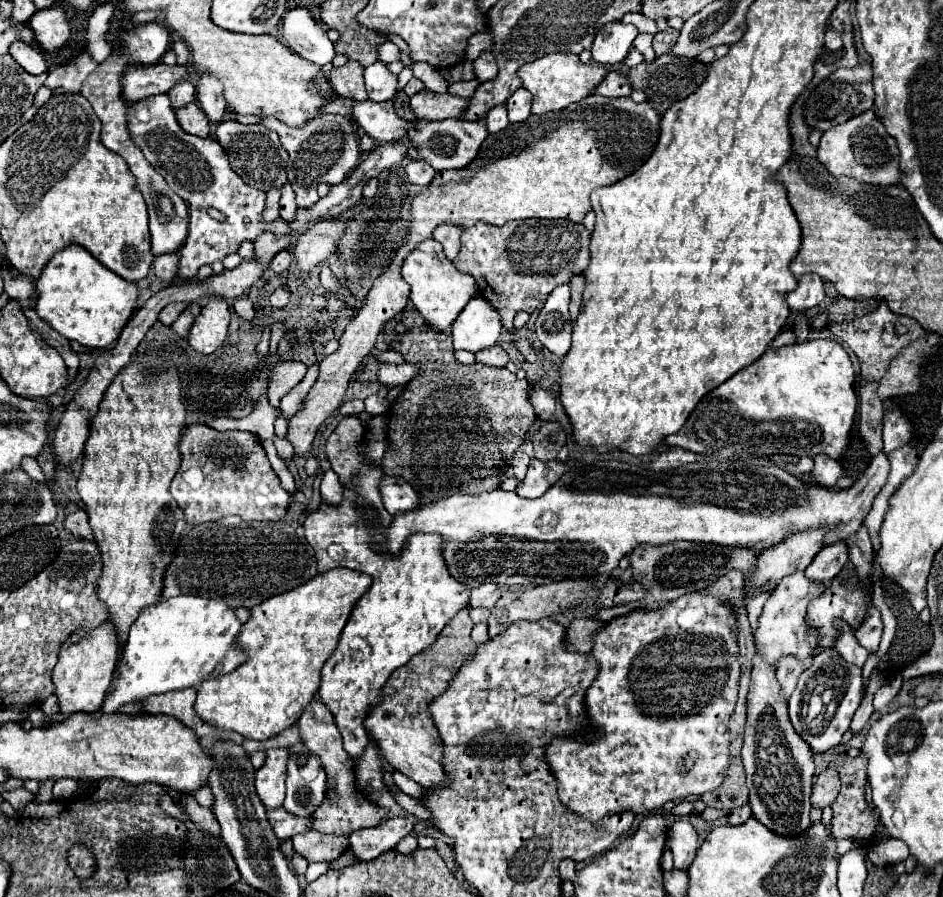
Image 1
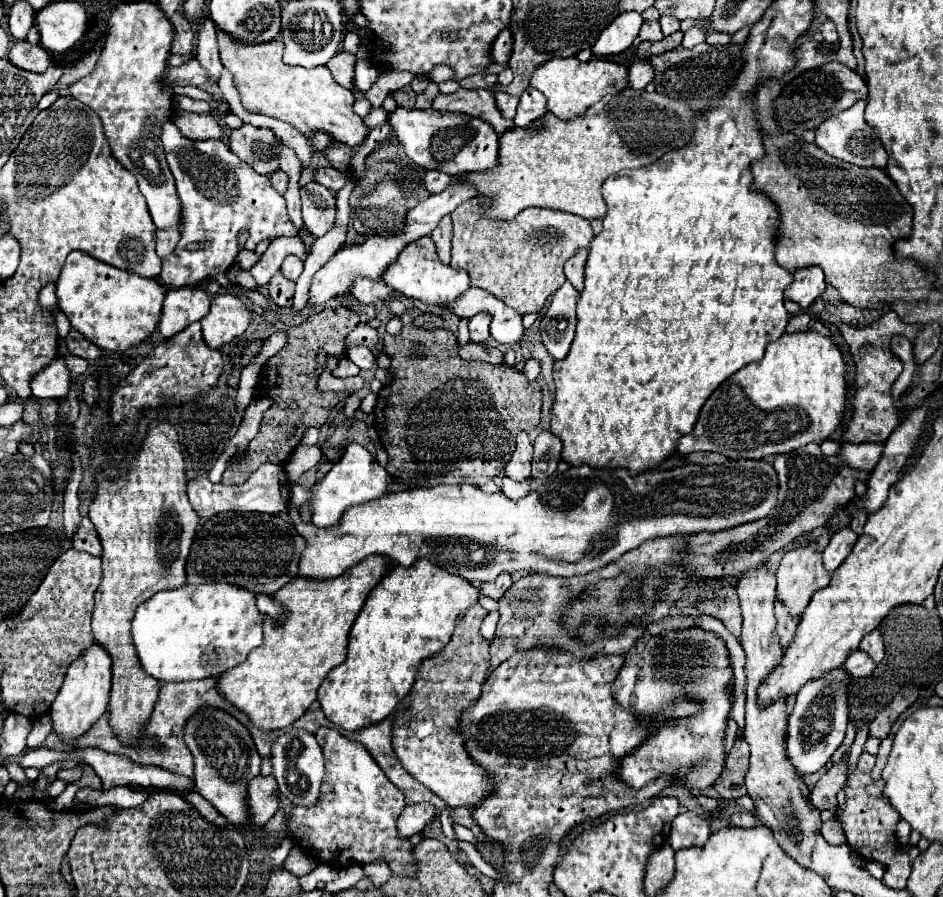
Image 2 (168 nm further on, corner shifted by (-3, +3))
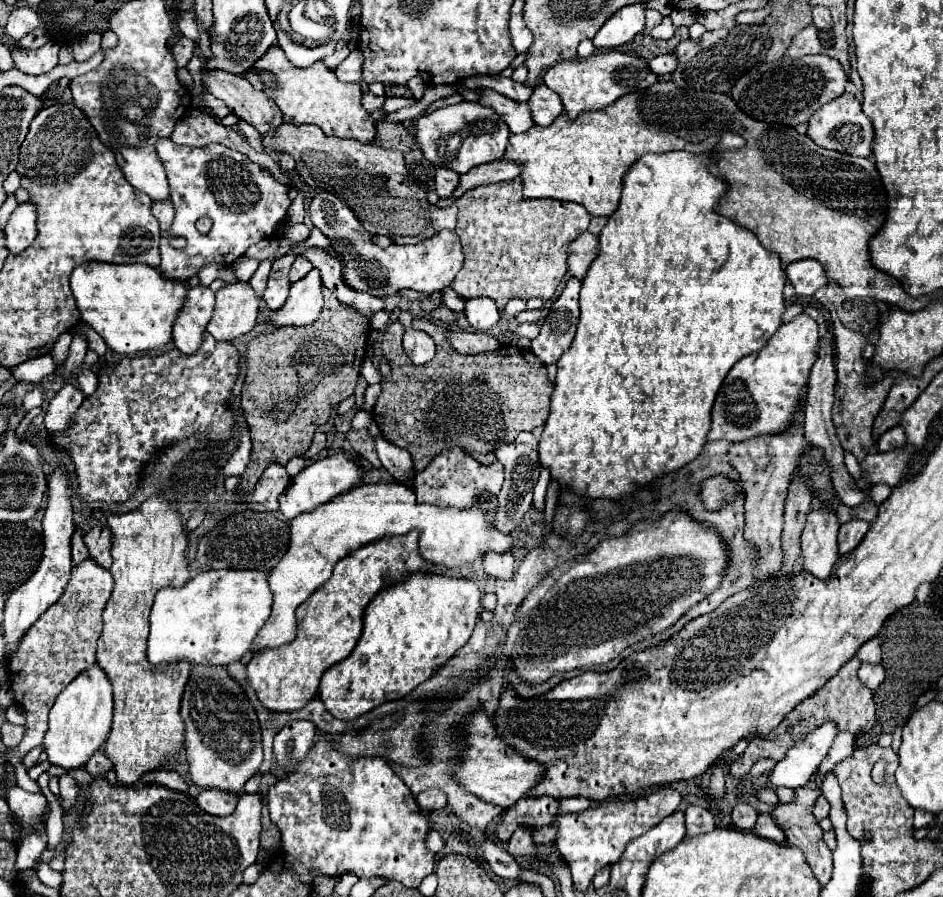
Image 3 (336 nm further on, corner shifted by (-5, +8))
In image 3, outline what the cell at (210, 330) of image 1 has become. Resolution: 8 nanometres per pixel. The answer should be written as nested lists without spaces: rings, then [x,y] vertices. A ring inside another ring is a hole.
[[[249,283],[225,285],[217,291],[215,313],[207,331],[217,341],[233,341],[255,327],[259,315],[259,297]]]

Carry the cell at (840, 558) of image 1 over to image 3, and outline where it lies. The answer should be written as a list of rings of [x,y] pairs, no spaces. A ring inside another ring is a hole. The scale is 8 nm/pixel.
[[[853,519],[845,525],[839,527],[839,535],[837,535],[837,543],[839,543],[839,555],[845,555],[849,551],[853,551],[861,539],[865,537],[869,529],[869,523],[867,521],[859,521],[859,519]]]

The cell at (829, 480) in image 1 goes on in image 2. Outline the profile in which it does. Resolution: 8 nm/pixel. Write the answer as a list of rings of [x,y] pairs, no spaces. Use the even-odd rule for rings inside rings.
[[[867,442],[867,444],[843,444],[839,458],[851,464],[851,468],[871,472],[883,454],[883,444]]]

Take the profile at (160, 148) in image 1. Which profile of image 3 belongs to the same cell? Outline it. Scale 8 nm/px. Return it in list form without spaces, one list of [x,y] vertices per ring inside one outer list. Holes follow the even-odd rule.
[[[161,139],[161,141],[157,141],[155,147],[165,165],[167,179],[171,185],[171,203],[175,205],[175,221],[169,231],[169,239],[183,237],[187,241],[187,245],[183,249],[171,247],[169,239],[161,241],[161,273],[167,279],[187,283],[191,277],[199,275],[199,271],[207,263],[233,265],[241,255],[245,255],[245,251],[253,243],[259,243],[261,239],[275,235],[275,227],[285,219],[285,213],[287,213],[287,207],[291,205],[291,201],[287,197],[289,189],[285,185],[281,185],[279,181],[275,181],[267,169],[249,161],[247,155],[233,151],[225,145],[217,145],[217,143],[211,143],[207,147],[185,147],[185,145],[173,143],[171,139]],[[199,217],[213,219],[213,227],[207,235],[199,235],[199,231],[195,229],[195,221]]]

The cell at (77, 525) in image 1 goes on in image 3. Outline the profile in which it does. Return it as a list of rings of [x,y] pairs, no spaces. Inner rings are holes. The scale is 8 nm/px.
[[[95,525],[85,537],[83,537],[89,557],[93,557],[101,567],[111,567],[111,531],[107,525]]]

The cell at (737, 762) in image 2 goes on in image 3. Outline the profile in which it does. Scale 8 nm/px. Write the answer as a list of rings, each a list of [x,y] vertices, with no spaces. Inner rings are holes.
[[[857,657],[847,661],[837,671],[837,675],[825,683],[825,687],[821,687],[813,697],[807,697],[805,701],[801,701],[801,705],[797,705],[797,709],[793,709],[793,713],[789,713],[789,717],[785,717],[785,721],[781,721],[781,725],[777,725],[777,729],[773,729],[773,733],[769,733],[769,737],[753,737],[749,741],[745,753],[731,763],[729,773],[737,779],[743,779],[759,759],[771,757],[775,761],[781,761],[785,757],[785,751],[791,747],[791,743],[799,735],[813,731],[815,727],[819,727],[825,721],[835,721],[841,731],[851,731],[855,735],[869,731],[875,723],[875,701],[873,701],[873,691],[865,689],[865,685],[861,685],[861,681],[857,677],[859,663],[861,661]]]

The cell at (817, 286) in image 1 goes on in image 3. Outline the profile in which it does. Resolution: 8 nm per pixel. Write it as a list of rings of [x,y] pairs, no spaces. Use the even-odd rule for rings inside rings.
[[[813,259],[795,261],[795,263],[787,265],[785,273],[797,295],[813,295],[819,287],[823,287],[827,283],[823,265]]]

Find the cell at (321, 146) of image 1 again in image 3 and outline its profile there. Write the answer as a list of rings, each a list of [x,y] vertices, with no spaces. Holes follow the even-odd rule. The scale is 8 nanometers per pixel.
[[[317,193],[313,197],[311,205],[309,205],[309,217],[311,217],[311,223],[333,241],[331,247],[343,257],[343,261],[345,261],[345,267],[343,267],[345,283],[351,285],[357,291],[367,291],[367,293],[371,293],[375,297],[393,295],[393,293],[397,293],[401,289],[415,289],[415,291],[423,291],[423,293],[443,291],[443,289],[451,287],[455,275],[459,273],[459,269],[463,265],[463,251],[461,251],[459,237],[455,233],[449,233],[449,231],[441,231],[441,233],[433,235],[431,239],[423,239],[423,241],[419,241],[415,245],[389,245],[387,249],[373,245],[371,243],[371,235],[363,229],[359,219],[333,193]]]

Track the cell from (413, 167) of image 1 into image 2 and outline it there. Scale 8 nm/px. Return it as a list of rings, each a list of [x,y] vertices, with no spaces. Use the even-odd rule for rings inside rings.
[[[429,170],[427,176],[425,176],[425,186],[431,194],[437,194],[437,192],[443,192],[447,186],[451,184],[451,176],[439,172],[439,170]]]

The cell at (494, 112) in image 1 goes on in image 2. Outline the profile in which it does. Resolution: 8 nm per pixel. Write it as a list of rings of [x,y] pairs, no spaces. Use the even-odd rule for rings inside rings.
[[[495,92],[495,100],[497,100],[497,106],[499,106],[499,110],[503,112],[505,118],[513,118],[515,116],[519,98],[515,98],[515,96],[507,94],[507,92]]]

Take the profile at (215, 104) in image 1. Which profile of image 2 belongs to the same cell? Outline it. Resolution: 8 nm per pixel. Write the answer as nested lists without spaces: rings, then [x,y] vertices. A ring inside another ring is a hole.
[[[205,16],[203,24],[197,34],[197,56],[201,66],[211,74],[213,80],[219,80],[219,74],[223,70],[223,64],[219,60],[219,48],[217,48],[217,28],[215,22]]]

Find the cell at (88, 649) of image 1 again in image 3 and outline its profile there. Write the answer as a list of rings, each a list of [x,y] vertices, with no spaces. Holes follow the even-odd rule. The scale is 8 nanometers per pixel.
[[[91,665],[85,673],[79,673],[55,699],[49,713],[49,731],[45,735],[45,751],[53,765],[63,769],[83,767],[89,757],[101,749],[109,735],[113,717],[113,691],[105,671],[99,665]]]

